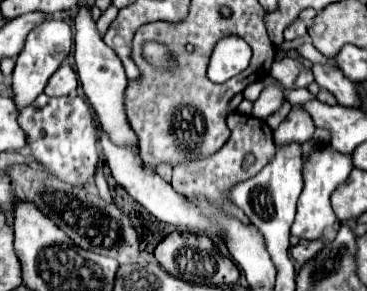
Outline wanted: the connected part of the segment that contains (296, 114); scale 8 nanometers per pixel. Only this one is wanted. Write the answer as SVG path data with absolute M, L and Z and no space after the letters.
M293 105L285 121L273 131L273 137L277 145L285 145L291 141L303 143L307 139L313 139L313 133L315 125L311 121L311 115L301 105Z

